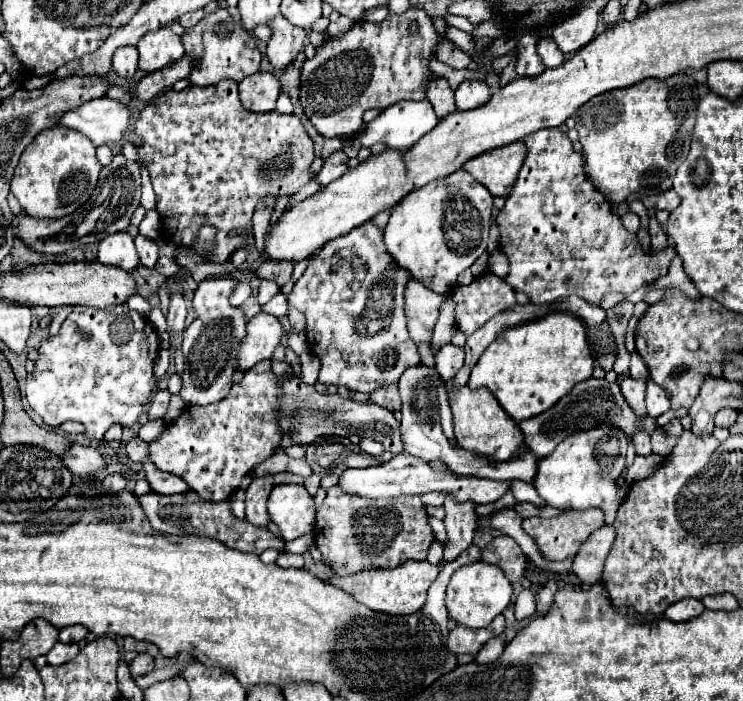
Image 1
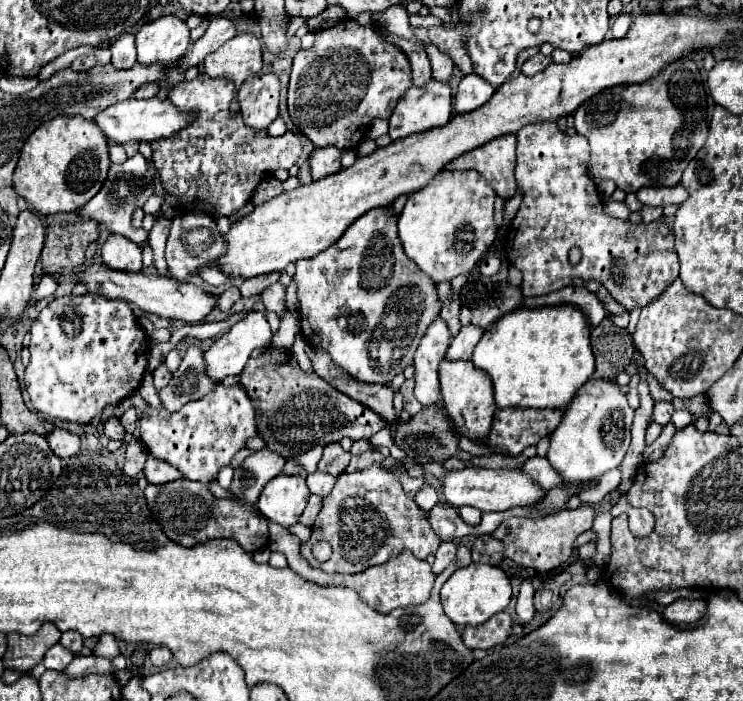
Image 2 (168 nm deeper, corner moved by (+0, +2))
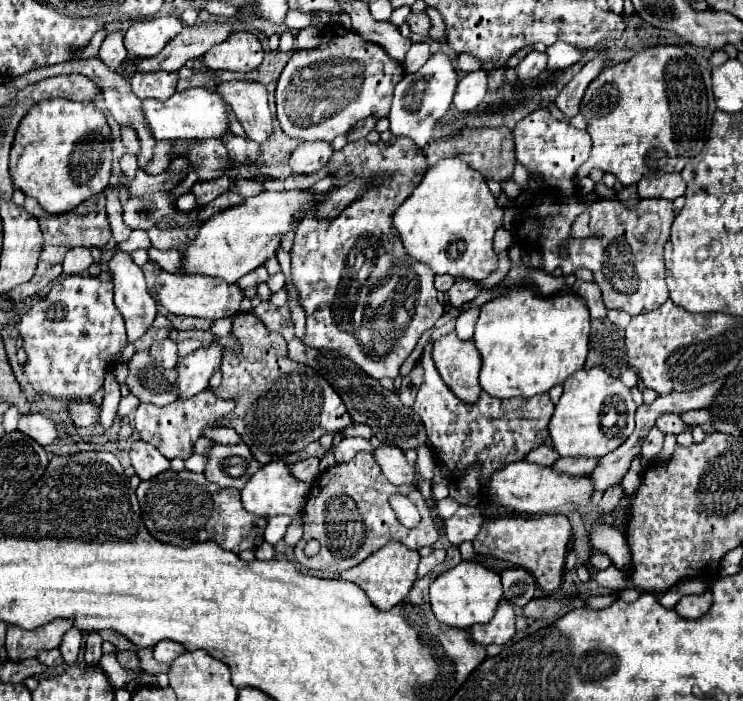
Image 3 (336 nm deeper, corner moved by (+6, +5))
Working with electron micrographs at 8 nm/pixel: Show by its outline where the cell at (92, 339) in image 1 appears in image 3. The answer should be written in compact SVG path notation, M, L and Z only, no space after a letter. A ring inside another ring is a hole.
M68 275L58 279L50 293L26 315L22 315L18 329L24 339L24 351L28 353L26 377L34 391L40 395L52 395L62 401L80 401L84 397L92 397L104 385L106 371L114 367L112 357L122 353L122 349L128 345L122 315L118 313L112 299L112 281L102 281L100 277L88 275Z

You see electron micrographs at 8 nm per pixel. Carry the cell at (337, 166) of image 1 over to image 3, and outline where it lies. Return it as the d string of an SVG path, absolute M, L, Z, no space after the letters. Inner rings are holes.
M326 141L300 143L290 157L290 167L294 173L314 173L328 165L332 153L334 149Z

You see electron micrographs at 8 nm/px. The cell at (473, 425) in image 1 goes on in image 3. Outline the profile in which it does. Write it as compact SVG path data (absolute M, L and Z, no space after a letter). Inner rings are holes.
M454 331L440 337L432 345L432 359L442 375L444 383L450 387L458 399L474 403L482 393L478 375L482 365L482 355L476 351L474 341L462 341Z

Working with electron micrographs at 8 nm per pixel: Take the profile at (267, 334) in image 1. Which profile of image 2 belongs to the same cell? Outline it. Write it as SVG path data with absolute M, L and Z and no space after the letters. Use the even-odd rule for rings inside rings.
M252 312L248 314L244 320L240 320L238 324L234 324L220 340L216 340L208 350L206 350L206 374L216 380L222 382L226 376L238 376L246 362L250 360L250 354L254 350L264 350L272 340L272 332L268 326L268 320L262 312Z

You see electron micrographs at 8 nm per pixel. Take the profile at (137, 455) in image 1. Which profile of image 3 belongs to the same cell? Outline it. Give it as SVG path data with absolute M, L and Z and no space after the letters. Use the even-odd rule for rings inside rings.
M72 401L70 407L70 419L76 427L92 427L100 415L100 409L92 403L84 403L84 401Z

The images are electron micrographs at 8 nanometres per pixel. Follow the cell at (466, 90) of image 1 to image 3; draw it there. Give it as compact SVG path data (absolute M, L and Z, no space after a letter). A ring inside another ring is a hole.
M484 71L468 73L458 83L458 89L456 89L456 95L454 95L454 107L462 113L470 113L482 103L486 93L488 93L486 73Z

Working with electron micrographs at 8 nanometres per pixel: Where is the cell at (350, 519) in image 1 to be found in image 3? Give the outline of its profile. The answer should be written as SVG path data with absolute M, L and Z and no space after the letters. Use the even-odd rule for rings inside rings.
M358 453L352 461L336 463L334 467L320 473L312 483L312 489L308 493L300 519L304 525L304 539L294 547L294 555L298 563L308 569L322 569L330 573L340 573L344 569L356 567L368 555L382 549L392 539L404 543L410 549L420 549L424 545L432 547L440 537L440 533L432 525L428 507L418 487L390 485L390 481L384 477L384 473L380 471L380 465L374 461L374 457L370 457L370 453ZM392 493L404 493L414 501L414 505L422 515L422 521L418 527L406 529L396 519L388 503ZM308 539L316 539L320 543L320 553L314 557L304 555L304 545Z

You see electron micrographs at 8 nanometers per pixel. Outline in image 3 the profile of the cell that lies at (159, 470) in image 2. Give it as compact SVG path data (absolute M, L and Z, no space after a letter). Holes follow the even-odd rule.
M134 441L130 447L130 459L136 475L140 479L156 477L158 473L170 469L170 461L150 443L146 441Z

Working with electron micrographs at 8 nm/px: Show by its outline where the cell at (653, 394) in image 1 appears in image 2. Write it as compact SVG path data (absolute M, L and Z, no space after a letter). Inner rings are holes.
M656 402L654 404L654 416L652 416L652 420L664 426L672 418L672 412L674 412L674 408L672 408L670 402Z

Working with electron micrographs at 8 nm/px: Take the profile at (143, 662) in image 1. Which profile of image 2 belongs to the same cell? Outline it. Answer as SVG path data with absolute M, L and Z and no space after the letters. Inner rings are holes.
M160 646L160 648L150 650L148 660L150 660L154 666L164 666L164 664L168 664L168 662L172 660L172 654L170 654L168 648L162 648L162 646Z

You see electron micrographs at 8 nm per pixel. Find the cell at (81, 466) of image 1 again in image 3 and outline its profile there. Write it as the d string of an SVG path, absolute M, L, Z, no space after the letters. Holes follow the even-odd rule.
M28 413L28 415L22 415L20 421L18 421L18 427L16 427L20 433L32 437L34 441L38 441L40 445L50 445L58 431L56 431L56 425L42 413Z

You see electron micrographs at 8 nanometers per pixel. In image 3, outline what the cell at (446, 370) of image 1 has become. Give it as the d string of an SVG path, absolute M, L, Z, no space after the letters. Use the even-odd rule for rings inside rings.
M470 307L470 309L466 309L466 311L462 311L458 315L458 319L456 319L456 335L460 339L472 339L478 315L480 315L480 307Z

